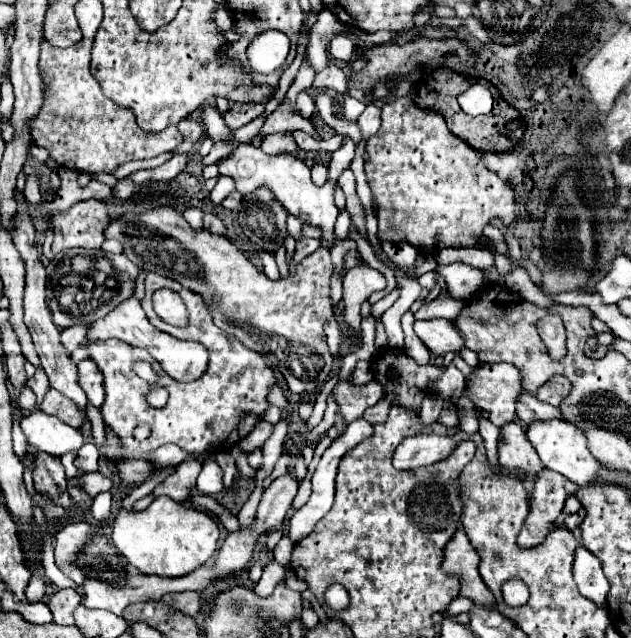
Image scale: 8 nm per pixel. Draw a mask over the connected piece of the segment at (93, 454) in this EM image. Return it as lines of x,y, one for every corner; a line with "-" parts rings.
82,445
78,449
74,465
82,473
94,473
94,471
98,471
98,449
96,449
96,445

